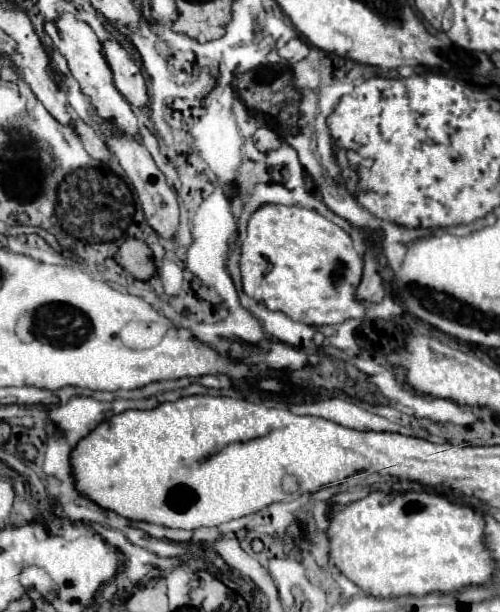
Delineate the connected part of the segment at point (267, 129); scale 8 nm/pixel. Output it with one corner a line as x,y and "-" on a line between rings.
262,125
254,133
254,145
258,151
274,151
280,147
280,137
270,125

